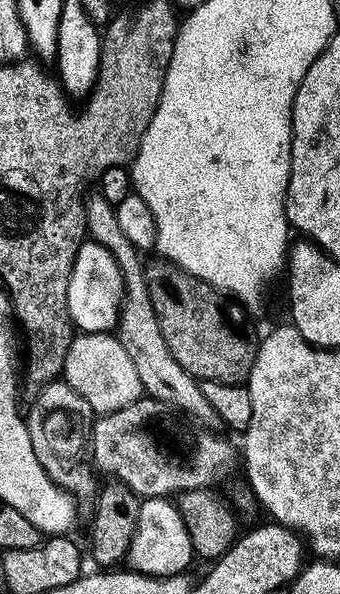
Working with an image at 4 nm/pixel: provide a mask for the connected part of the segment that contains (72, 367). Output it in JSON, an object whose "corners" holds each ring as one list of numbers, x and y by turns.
{"corners":[[77,333,67,352,65,369,67,370,67,379,72,381,75,387,80,388,80,385,86,383,86,400,97,415,110,414,133,404,134,401,138,401,144,396,146,390,145,384,140,382,132,358,128,356,128,352,124,350,124,346,118,338,111,333]]}

